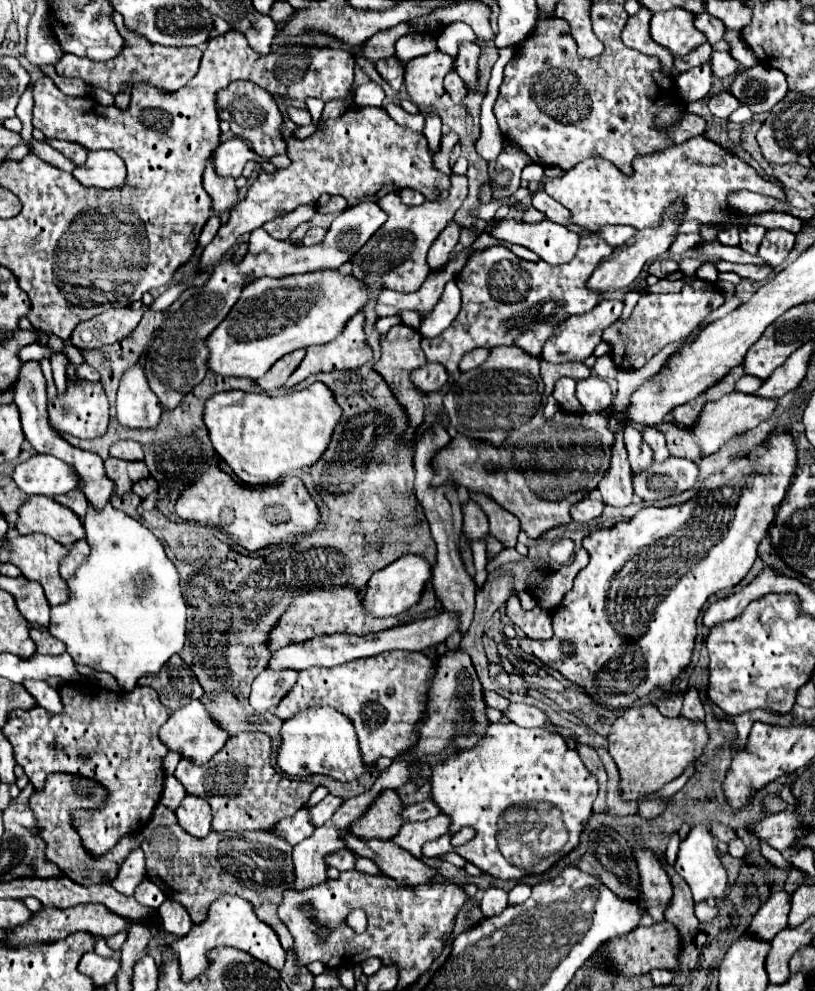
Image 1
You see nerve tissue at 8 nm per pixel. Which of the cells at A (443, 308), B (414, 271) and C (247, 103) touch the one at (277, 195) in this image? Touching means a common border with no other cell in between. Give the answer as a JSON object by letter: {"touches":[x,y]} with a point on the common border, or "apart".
{"A":"apart","B":{"touches":[388,193]},"C":{"touches":[282,125]}}

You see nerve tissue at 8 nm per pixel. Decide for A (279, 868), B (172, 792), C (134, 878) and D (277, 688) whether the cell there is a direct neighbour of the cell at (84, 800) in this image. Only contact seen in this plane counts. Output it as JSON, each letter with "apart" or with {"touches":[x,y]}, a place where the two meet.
{"A":{"touches":[143,839]},"B":"apart","C":{"touches":[123,862]},"D":"apart"}

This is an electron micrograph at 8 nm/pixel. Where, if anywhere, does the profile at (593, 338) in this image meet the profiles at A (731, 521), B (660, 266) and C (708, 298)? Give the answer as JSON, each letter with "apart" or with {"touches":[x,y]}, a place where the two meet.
{"A":"apart","B":"apart","C":{"touches":[607,327]}}

